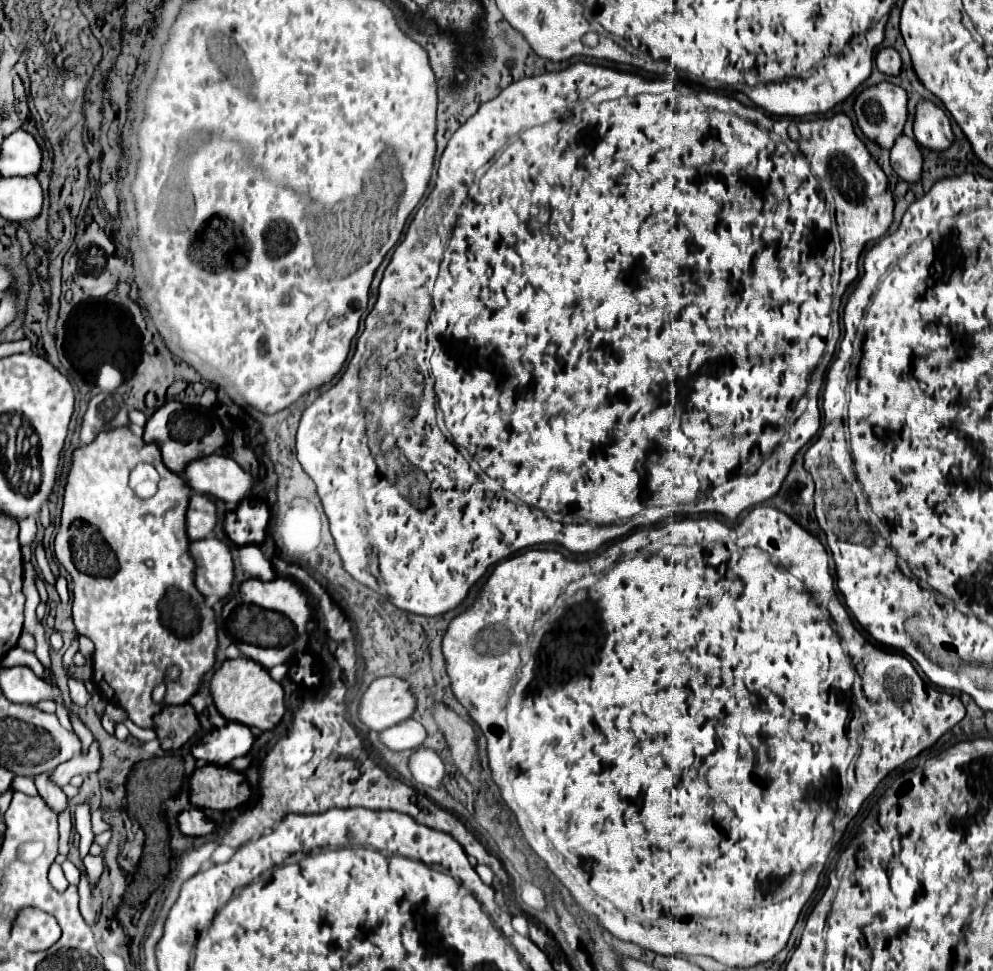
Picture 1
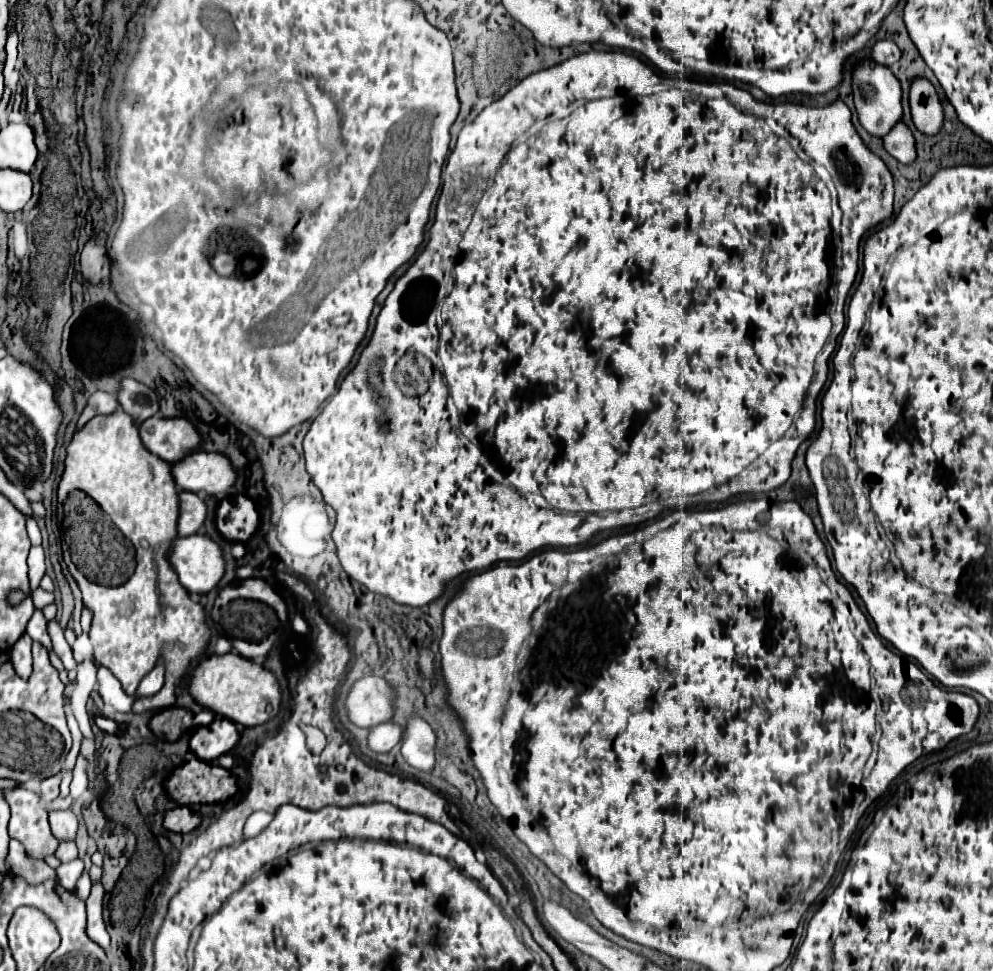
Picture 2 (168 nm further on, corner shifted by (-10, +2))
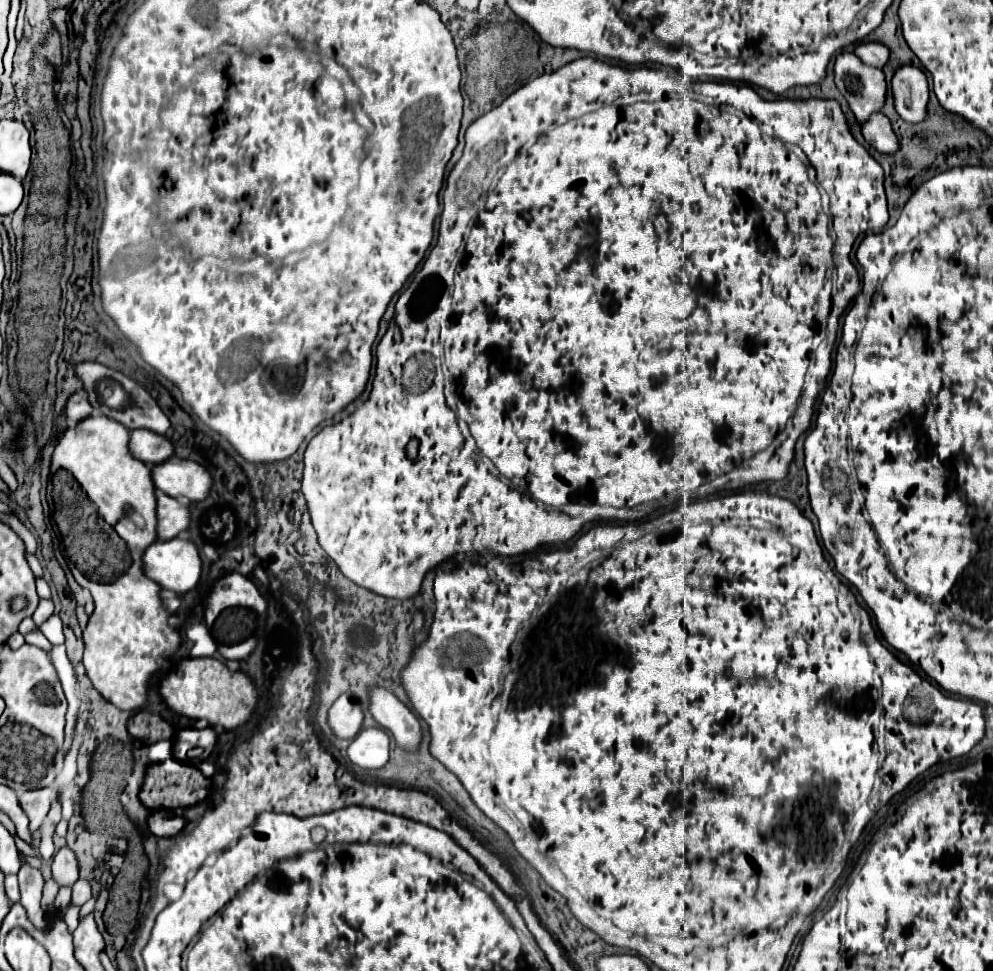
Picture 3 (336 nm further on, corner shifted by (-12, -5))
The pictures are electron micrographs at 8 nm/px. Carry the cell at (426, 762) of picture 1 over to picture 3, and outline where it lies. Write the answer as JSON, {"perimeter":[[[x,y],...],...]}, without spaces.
{"perimeter":[[[370,687],[368,689],[368,711],[378,721],[380,727],[388,729],[396,743],[406,749],[414,751],[420,743],[420,723],[414,713],[394,697],[384,687]]]}

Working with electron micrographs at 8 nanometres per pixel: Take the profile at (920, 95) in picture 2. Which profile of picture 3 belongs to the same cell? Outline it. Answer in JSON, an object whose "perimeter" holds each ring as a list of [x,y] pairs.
{"perimeter":[[[902,65],[892,77],[892,97],[896,113],[908,123],[920,123],[926,117],[928,79],[914,65]]]}

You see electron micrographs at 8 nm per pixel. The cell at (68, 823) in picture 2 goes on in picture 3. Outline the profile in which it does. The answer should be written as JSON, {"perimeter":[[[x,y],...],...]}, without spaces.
{"perimeter":[[[62,847],[54,855],[52,879],[60,887],[72,887],[78,881],[78,861],[76,861],[76,855],[68,847]]]}

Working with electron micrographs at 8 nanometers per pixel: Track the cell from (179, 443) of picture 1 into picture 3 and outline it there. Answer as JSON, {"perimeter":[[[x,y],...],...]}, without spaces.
{"perimeter":[[[134,429],[130,433],[130,453],[146,465],[156,465],[172,455],[172,443],[154,431]]]}

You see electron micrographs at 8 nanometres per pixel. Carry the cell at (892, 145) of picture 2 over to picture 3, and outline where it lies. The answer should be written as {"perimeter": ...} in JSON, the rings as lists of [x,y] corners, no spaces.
{"perimeter":[[[876,113],[872,115],[872,119],[868,119],[868,123],[862,123],[862,135],[864,139],[882,153],[894,153],[898,149],[898,139],[892,131],[892,125],[888,121],[888,117],[884,113]]]}

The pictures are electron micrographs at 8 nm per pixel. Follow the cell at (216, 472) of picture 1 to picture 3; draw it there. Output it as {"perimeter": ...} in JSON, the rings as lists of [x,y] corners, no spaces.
{"perimeter":[[[170,457],[164,463],[154,465],[152,481],[158,491],[176,499],[184,497],[188,501],[206,499],[212,487],[212,477],[202,465],[178,457]]]}

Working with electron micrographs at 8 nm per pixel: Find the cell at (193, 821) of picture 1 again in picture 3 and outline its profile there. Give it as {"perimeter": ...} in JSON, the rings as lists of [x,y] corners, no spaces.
{"perimeter":[[[150,811],[148,829],[156,837],[174,837],[182,831],[184,819],[174,811]]]}

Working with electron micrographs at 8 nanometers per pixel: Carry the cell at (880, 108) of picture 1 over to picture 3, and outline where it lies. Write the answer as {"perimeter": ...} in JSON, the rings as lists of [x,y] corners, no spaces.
{"perimeter":[[[842,51],[836,55],[834,83],[860,123],[874,111],[882,111],[886,97],[884,73],[862,63],[854,53]]]}

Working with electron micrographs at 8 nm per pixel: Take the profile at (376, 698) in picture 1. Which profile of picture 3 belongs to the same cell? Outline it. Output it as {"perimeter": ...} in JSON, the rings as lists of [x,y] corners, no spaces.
{"perimeter":[[[352,693],[340,695],[328,709],[328,725],[332,735],[338,739],[354,739],[362,727],[362,721],[364,715],[360,701]]]}

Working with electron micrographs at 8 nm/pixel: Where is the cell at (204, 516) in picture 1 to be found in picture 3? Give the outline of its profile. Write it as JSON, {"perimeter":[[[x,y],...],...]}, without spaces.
{"perimeter":[[[156,491],[156,519],[158,519],[158,539],[172,539],[188,529],[190,511],[180,501]]]}

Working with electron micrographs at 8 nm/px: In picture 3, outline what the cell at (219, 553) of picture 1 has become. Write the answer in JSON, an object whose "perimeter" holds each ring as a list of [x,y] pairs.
{"perimeter":[[[176,537],[152,543],[142,555],[142,571],[162,589],[186,593],[198,585],[202,561],[192,541]]]}

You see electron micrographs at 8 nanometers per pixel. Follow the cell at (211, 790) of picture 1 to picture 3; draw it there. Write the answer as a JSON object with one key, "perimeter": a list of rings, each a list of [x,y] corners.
{"perimeter":[[[162,761],[162,763],[152,763],[148,769],[146,769],[146,777],[144,777],[144,783],[140,787],[140,803],[150,809],[150,811],[156,811],[156,809],[186,809],[190,805],[196,805],[200,801],[206,799],[206,795],[210,793],[210,779],[204,777],[196,767],[192,765],[184,765],[180,761]]]}

